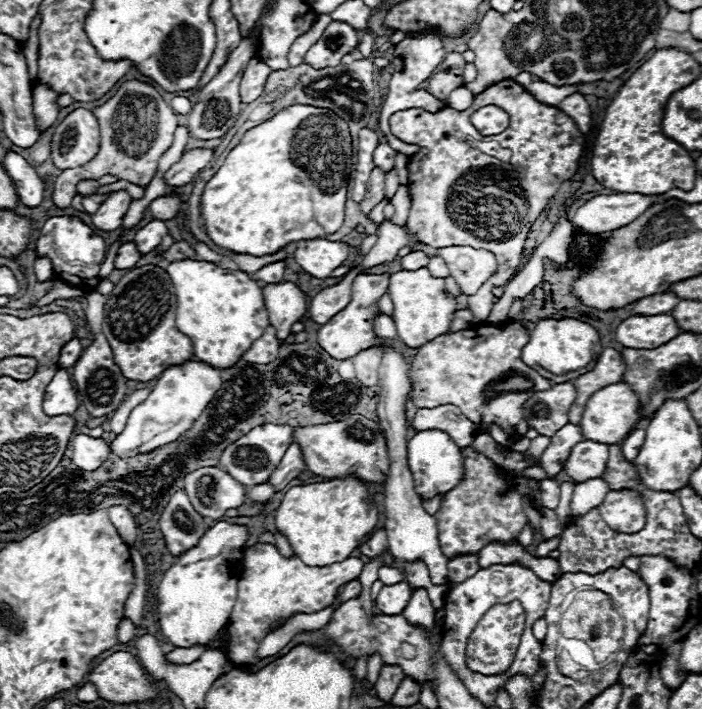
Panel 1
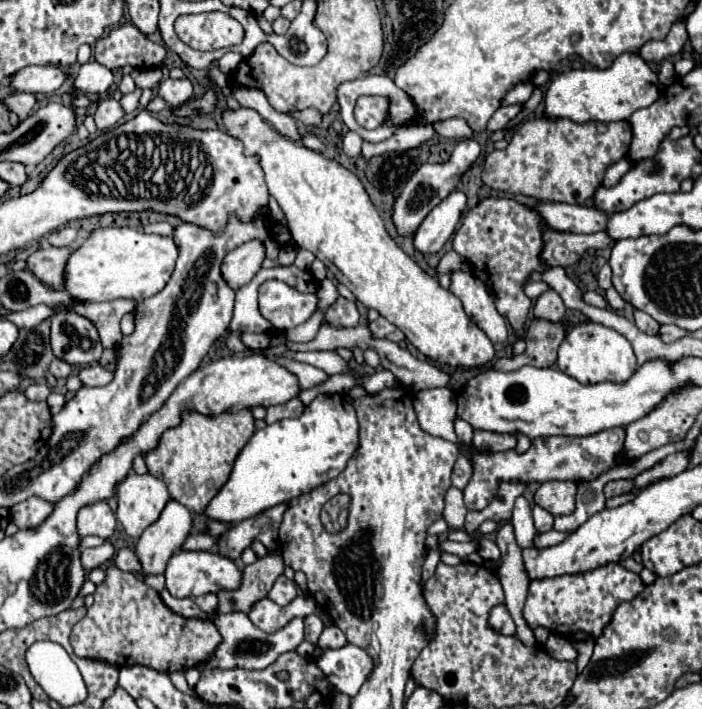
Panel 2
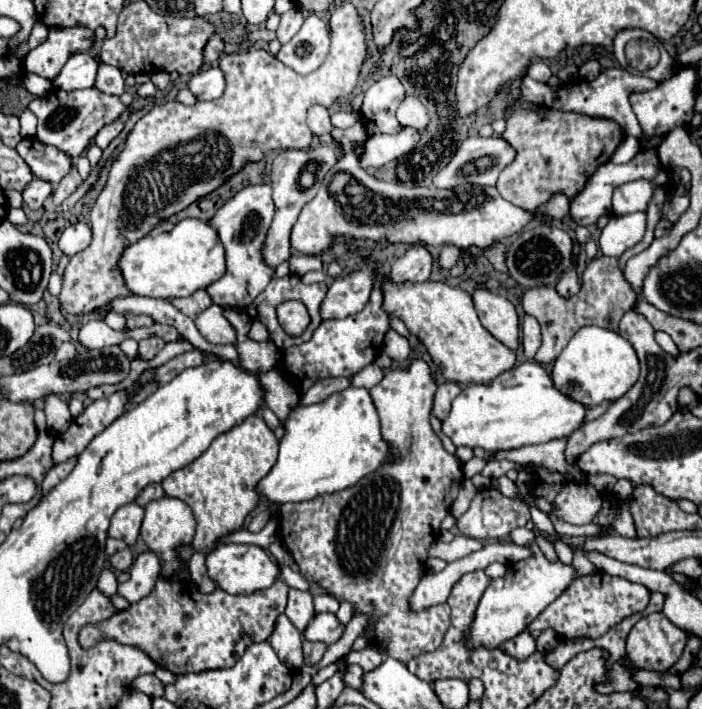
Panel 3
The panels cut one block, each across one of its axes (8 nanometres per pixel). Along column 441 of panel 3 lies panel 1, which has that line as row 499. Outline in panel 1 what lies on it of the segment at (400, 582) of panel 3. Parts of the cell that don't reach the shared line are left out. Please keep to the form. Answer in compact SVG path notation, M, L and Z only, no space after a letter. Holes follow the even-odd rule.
M470 446L462 450L462 456L466 470L464 480L444 494L440 510L436 512L438 542L446 558L480 552L490 542L508 544L510 540L518 540L522 528L528 524L524 500L514 488L514 478L502 476L490 458L474 452ZM612 490L600 504L602 518L614 532L640 532L646 524L646 506L638 492Z

